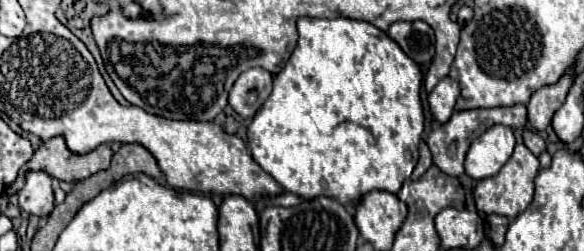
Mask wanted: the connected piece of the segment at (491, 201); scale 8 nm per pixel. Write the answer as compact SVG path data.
M519 142L509 158L509 162L491 178L481 180L475 186L475 204L477 210L483 214L499 214L499 216L507 216L509 220L513 220L515 216L519 216L533 200L533 178L539 172L539 160L537 156L523 144Z

